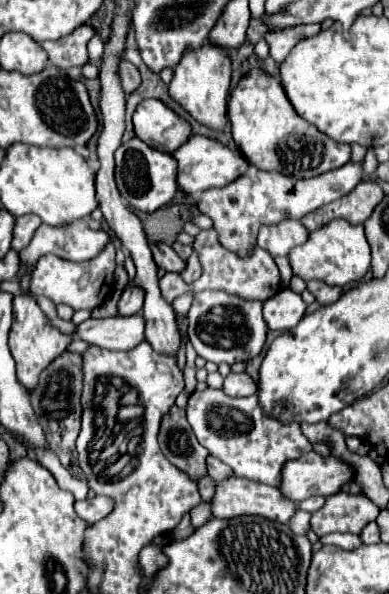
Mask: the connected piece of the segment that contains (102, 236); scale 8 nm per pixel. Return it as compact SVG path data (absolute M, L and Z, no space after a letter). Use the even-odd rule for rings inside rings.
M85 220L67 224L65 228L41 224L31 244L21 252L21 270L17 278L23 274L23 268L27 264L35 264L39 256L55 254L73 262L91 260L105 248L107 242L111 242L109 234L105 230L91 230Z

